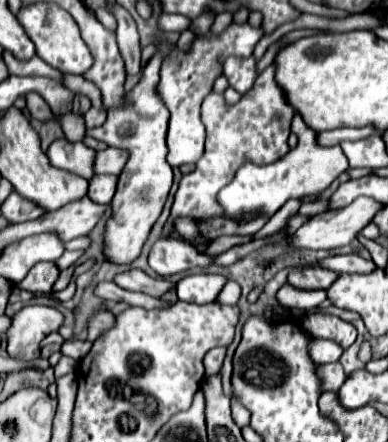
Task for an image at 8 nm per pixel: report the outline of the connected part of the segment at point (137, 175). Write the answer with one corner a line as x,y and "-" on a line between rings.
156,53
142,69
142,81
134,87
132,93
128,93
126,107
109,109
102,126
86,131
86,135
103,141
109,147
120,147
130,153
128,163
118,177
118,187
110,203
112,215
108,217
104,227
102,253
106,261
116,265
130,265
140,255
172,187
172,167
166,161
166,129
170,113
166,107
162,107
162,101
158,101
156,93
160,61
162,55

